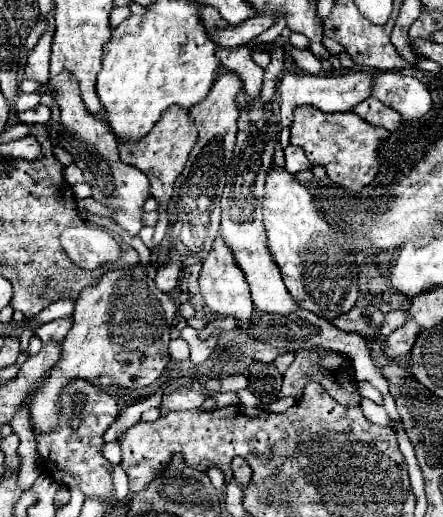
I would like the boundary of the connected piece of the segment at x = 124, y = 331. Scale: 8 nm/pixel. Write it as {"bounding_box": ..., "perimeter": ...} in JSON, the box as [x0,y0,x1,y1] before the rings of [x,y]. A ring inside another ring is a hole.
{"bounding_box":[28,267,178,435],"perimeter":[[[152,267],[106,271],[98,285],[80,293],[72,315],[72,327],[62,343],[62,355],[28,405],[28,421],[34,435],[44,435],[58,427],[60,395],[74,379],[84,379],[102,389],[110,385],[142,389],[162,375],[170,361],[170,327],[176,319],[178,307],[168,293],[162,293],[156,287],[154,277],[156,269]]]}

